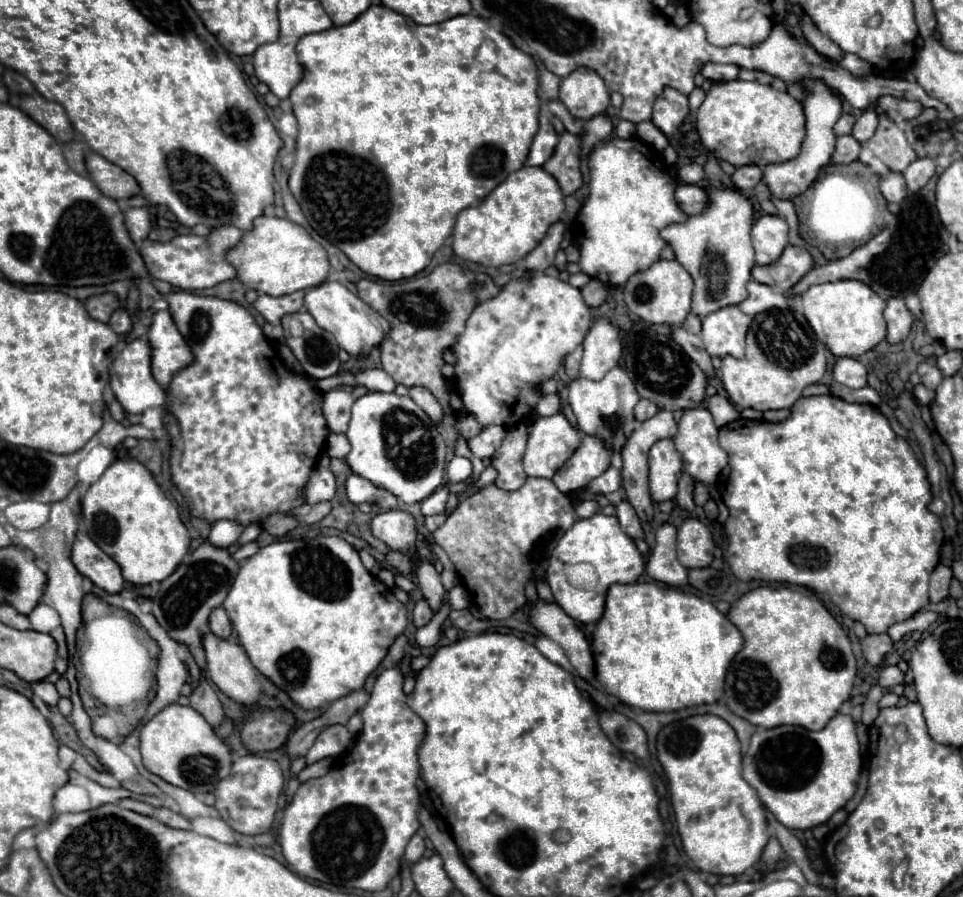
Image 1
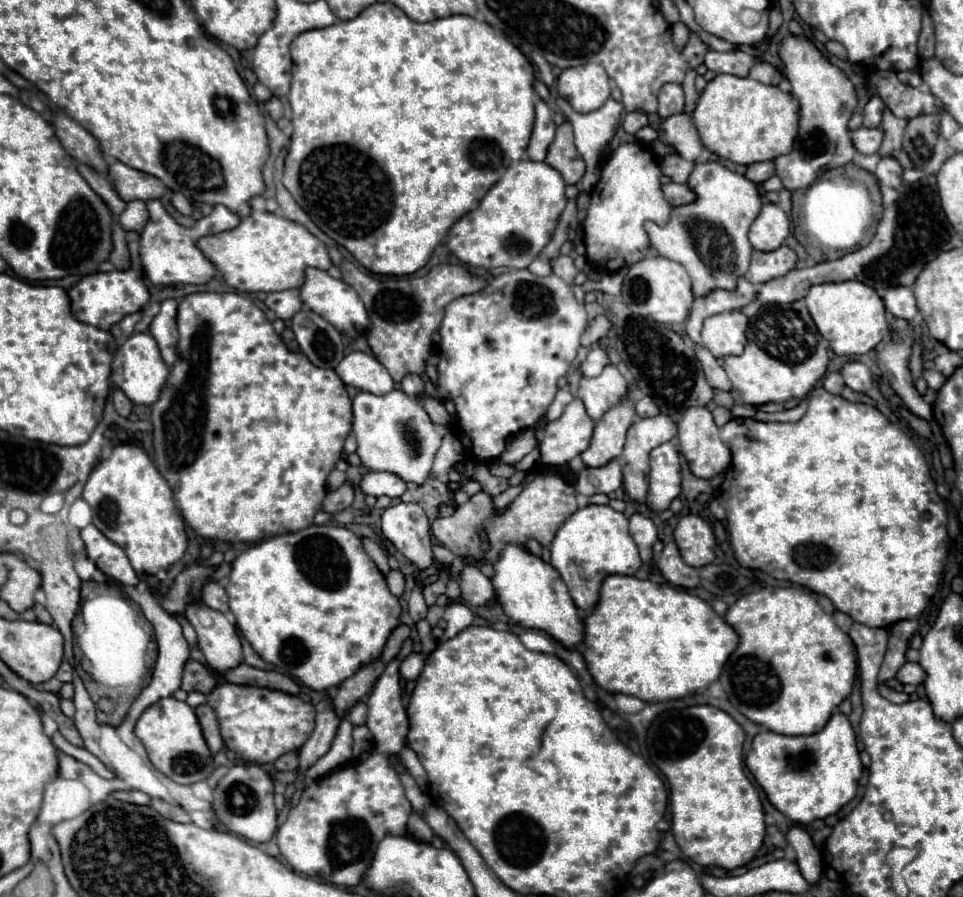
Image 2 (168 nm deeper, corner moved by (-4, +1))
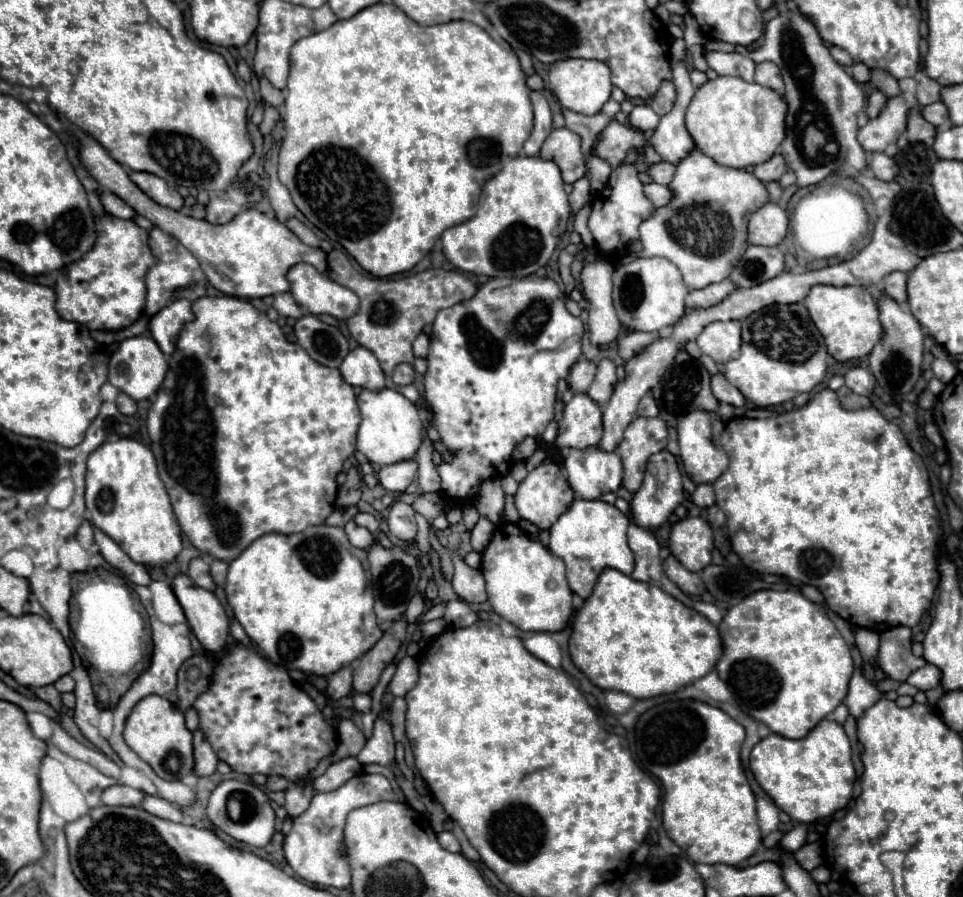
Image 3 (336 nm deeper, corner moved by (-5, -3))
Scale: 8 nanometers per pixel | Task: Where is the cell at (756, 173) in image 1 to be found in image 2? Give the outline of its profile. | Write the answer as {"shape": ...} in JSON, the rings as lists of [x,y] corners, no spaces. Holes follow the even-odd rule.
{"shape":[[[756,162],[756,164],[750,164],[746,168],[744,176],[748,176],[748,180],[752,180],[754,184],[762,184],[770,176],[774,176],[774,162]]]}

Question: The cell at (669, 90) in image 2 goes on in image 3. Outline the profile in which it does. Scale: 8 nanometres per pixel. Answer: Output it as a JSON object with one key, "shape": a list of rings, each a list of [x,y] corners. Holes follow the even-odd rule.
{"shape":[[[663,82],[661,88],[657,90],[655,98],[653,98],[651,108],[659,116],[663,116],[663,114],[667,114],[673,108],[673,102],[675,102],[675,86],[673,86],[673,82]]]}

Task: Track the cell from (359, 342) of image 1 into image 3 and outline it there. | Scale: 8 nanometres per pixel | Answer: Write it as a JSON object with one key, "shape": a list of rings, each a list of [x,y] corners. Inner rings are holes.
{"shape":[[[299,262],[299,264],[291,266],[287,272],[287,280],[291,282],[291,294],[297,300],[297,304],[307,306],[311,310],[311,314],[331,314],[337,320],[345,320],[357,312],[359,298],[349,288],[345,288],[345,286],[333,282],[331,278],[323,276],[321,272],[317,272],[317,268],[313,268],[311,264]]]}

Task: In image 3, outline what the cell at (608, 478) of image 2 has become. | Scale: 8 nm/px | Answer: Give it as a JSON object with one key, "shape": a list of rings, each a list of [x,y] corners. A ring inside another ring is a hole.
{"shape":[[[597,446],[577,450],[567,448],[565,470],[575,494],[583,500],[597,500],[607,492],[617,492],[623,480],[623,466],[615,452],[605,452]]]}

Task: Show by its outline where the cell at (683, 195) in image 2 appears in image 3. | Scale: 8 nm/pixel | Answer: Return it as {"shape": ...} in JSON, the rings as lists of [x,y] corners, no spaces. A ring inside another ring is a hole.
{"shape":[[[655,182],[645,184],[643,192],[645,192],[645,196],[651,200],[651,204],[653,204],[655,208],[665,206],[665,204],[671,200],[671,196],[673,196],[667,186],[661,186],[661,184],[655,184]]]}

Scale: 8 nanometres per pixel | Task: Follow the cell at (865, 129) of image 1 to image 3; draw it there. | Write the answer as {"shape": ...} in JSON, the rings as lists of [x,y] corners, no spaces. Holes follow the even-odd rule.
{"shape":[[[873,90],[871,96],[869,96],[869,104],[867,104],[869,118],[875,118],[881,112],[881,108],[885,106],[885,102],[887,102],[887,96],[883,92],[879,92],[879,90]]]}

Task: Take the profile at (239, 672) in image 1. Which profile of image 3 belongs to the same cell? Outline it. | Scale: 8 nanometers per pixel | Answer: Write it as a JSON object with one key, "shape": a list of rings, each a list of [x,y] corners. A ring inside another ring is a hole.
{"shape":[[[177,574],[171,586],[185,610],[187,624],[191,626],[203,648],[211,652],[221,652],[229,636],[229,622],[217,596],[193,584],[187,574]]]}

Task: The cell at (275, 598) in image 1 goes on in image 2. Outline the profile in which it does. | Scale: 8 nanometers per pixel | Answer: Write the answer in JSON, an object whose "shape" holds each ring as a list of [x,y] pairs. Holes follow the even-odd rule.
{"shape":[[[312,524],[306,530],[300,530],[296,534],[274,536],[274,538],[268,538],[252,548],[248,548],[232,562],[232,572],[230,572],[230,582],[226,586],[226,592],[230,598],[230,602],[228,602],[230,610],[236,616],[236,624],[240,628],[242,636],[252,644],[254,652],[264,662],[272,664],[278,672],[292,676],[294,680],[298,680],[300,684],[304,684],[316,692],[338,688],[344,680],[348,680],[348,676],[352,676],[352,672],[356,672],[356,668],[360,668],[360,664],[368,664],[368,660],[378,660],[378,656],[382,654],[382,650],[386,646],[388,636],[400,624],[400,612],[402,612],[398,598],[392,596],[392,592],[388,592],[386,578],[382,576],[378,566],[372,562],[372,558],[366,554],[362,540],[354,532],[350,532],[348,528],[342,528],[342,526],[316,526],[316,524]]]}

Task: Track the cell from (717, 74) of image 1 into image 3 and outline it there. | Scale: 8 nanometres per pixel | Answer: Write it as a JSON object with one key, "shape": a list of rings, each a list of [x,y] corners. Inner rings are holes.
{"shape":[[[707,52],[705,54],[709,68],[713,68],[719,76],[739,76],[747,82],[753,82],[755,62],[739,52]]]}

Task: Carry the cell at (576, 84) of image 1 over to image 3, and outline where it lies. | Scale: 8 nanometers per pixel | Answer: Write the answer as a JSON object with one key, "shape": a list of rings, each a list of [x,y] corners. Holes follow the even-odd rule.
{"shape":[[[559,60],[549,68],[549,88],[561,106],[585,116],[593,116],[611,98],[611,70],[605,62],[599,60]]]}

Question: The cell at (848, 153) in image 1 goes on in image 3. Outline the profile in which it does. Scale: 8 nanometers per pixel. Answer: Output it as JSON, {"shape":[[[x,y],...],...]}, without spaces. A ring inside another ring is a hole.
{"shape":[[[913,78],[899,80],[899,88],[903,94],[887,100],[885,108],[877,118],[871,118],[863,128],[859,128],[859,144],[867,152],[883,152],[889,144],[897,142],[897,138],[905,132],[909,110],[917,104],[915,88],[917,82]]]}

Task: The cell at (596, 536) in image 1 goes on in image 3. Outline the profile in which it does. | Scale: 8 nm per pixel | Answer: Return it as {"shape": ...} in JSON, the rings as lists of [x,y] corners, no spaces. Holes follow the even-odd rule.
{"shape":[[[581,498],[573,500],[569,510],[563,512],[559,520],[549,528],[549,550],[555,556],[563,558],[567,566],[567,582],[575,594],[579,594],[581,598],[587,598],[603,568],[617,568],[617,570],[629,568],[627,572],[633,570],[633,556],[627,544],[628,528],[627,516],[619,512],[613,504],[607,504],[603,500],[581,500]],[[627,560],[629,560],[629,566],[627,566]]]}

